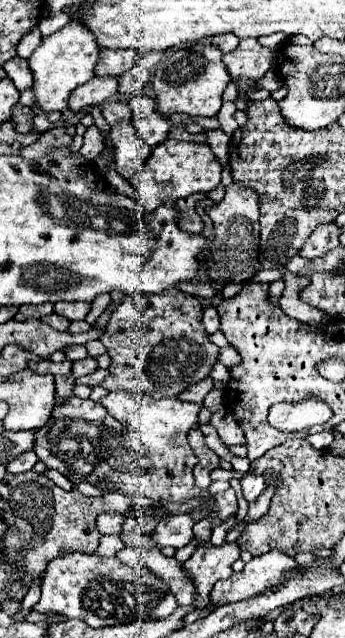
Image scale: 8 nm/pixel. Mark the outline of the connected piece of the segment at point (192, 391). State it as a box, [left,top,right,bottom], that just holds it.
[177,377,213,403]

